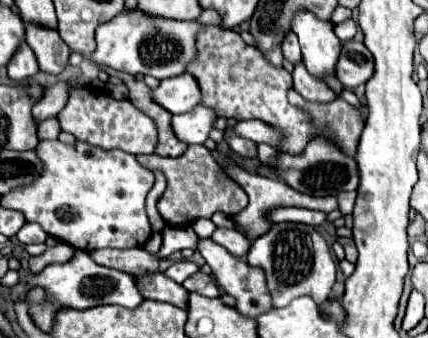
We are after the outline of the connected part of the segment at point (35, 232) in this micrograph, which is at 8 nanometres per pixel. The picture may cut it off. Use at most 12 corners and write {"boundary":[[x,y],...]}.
{"boundary":[[25,223],[17,239],[23,245],[45,243],[47,233],[37,223]]}

